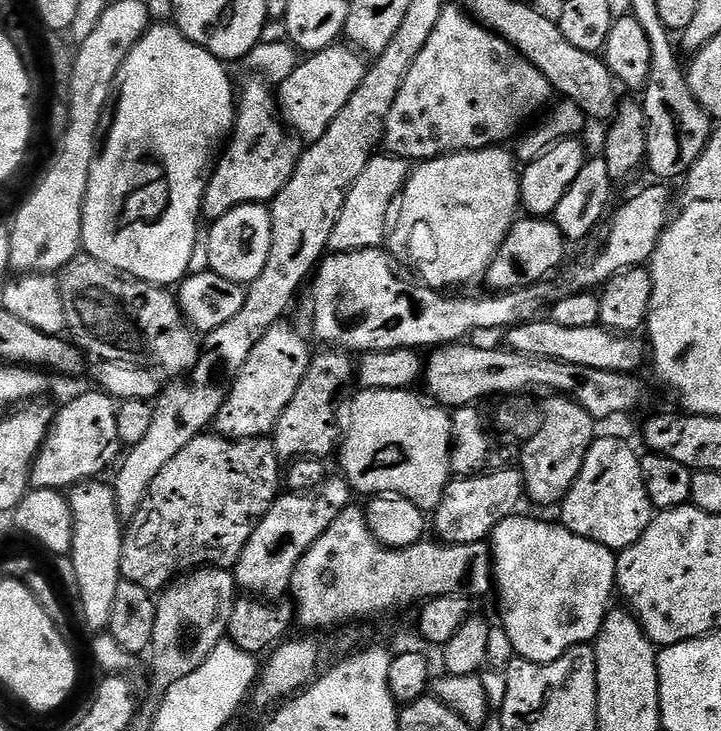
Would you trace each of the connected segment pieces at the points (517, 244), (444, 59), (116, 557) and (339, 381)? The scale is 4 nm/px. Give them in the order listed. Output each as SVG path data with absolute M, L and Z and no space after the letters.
M539 216L517 219L494 262L490 262L486 277L486 283L492 287L489 289L496 294L517 292L520 288L547 281L565 263L564 247L566 241L562 230L558 230L555 219Z
M450 2L446 6L446 10L442 10L442 18L438 18L438 26L434 26L434 34L430 34L430 42L426 42L422 54L418 54L418 58L414 58L414 66L410 66L410 74L406 74L406 78L402 82L402 90L398 90L398 98L394 98L394 106L390 106L390 114L386 118L386 126L384 127L382 148L387 155L394 156L397 160L409 162L433 160L436 156L453 152L477 152L480 148L490 148L501 142L508 142L504 140L510 139L509 141L511 141L533 117L543 113L549 107L553 96L554 93L548 79L513 44L507 44L504 37L497 36L489 28L485 28L483 24L473 20L459 3Z
M85 482L77 484L70 492L72 517L74 518L74 542L71 558L78 580L78 594L86 610L85 625L93 628L93 633L100 634L110 622L110 610L114 606L114 594L122 579L120 563L124 549L125 529L118 510L116 496L112 493L111 483Z
M343 350L320 351L313 355L306 378L302 378L302 386L298 386L298 394L290 398L286 410L282 410L282 418L278 418L275 432L271 433L270 439L281 461L291 462L304 456L328 458L331 452L333 455L337 451L342 439L341 425L336 425L336 395L343 390L348 376L350 380L354 360Z

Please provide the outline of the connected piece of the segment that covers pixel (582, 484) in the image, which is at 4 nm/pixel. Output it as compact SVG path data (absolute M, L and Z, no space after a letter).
M604 436L593 440L590 450L586 454L586 462L582 462L582 470L574 482L574 486L566 494L566 498L559 505L559 518L565 528L582 538L592 539L613 550L628 548L650 526L654 509L650 498L646 494L646 482L642 478L641 457L624 440L616 436Z

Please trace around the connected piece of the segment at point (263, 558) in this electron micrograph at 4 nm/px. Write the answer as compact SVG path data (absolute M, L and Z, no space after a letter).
M332 474L318 489L318 494L281 494L260 519L246 550L242 550L239 562L234 566L237 589L244 588L249 597L276 602L292 586L292 575L302 562L306 550L326 534L326 530L353 503L354 493L343 475Z

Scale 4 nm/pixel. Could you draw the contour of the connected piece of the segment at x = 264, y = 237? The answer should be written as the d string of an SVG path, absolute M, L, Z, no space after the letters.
M247 204L230 210L222 218L211 221L208 238L208 267L230 282L245 286L254 282L270 258L270 238L272 237L272 213L263 204Z

